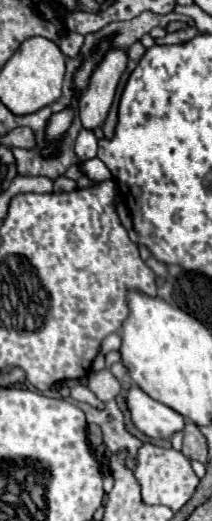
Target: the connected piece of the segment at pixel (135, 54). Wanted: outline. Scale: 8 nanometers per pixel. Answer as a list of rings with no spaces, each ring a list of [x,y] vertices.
[[[136,42],[136,44],[132,44],[130,48],[128,48],[128,68],[126,68],[126,72],[124,72],[124,80],[130,76],[130,72],[138,66],[138,62],[140,62],[140,58],[144,56],[144,52],[146,52],[146,48],[140,44],[140,42]]]

